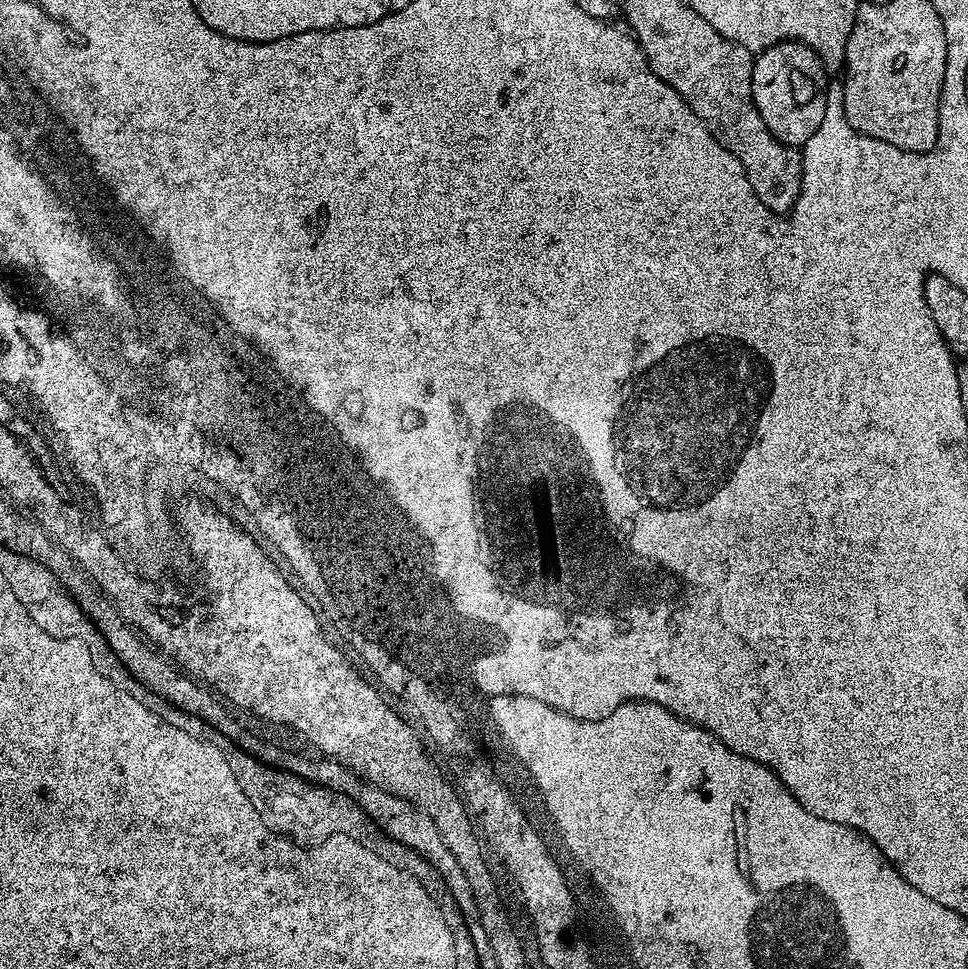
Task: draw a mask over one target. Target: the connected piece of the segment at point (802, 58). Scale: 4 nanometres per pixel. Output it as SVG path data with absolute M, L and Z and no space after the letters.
M787 40L759 53L752 65L754 106L762 114L762 122L766 122L775 140L793 146L807 145L816 136L818 126L822 126L822 114L826 114L830 76L824 71L820 56L799 40Z

